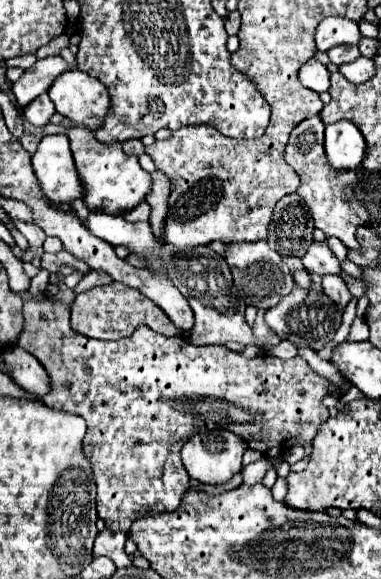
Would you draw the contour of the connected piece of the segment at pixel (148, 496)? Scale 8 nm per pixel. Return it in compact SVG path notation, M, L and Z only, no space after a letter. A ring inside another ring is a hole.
M28 298L24 302L22 312L24 312L26 326L24 326L24 332L20 336L18 346L22 346L32 356L36 356L40 360L40 364L46 368L48 376L50 376L50 392L42 400L46 404L50 404L52 408L60 408L60 410L68 410L72 414L80 414L86 420L86 424L88 424L88 432L86 432L86 438L84 438L84 452L86 452L86 456L92 462L92 470L94 470L94 478L96 478L96 486L98 486L98 496L96 496L98 516L104 520L104 524L106 524L106 528L110 532L128 532L134 520L146 516L150 512L174 512L180 506L182 496L190 488L190 476L188 476L186 468L182 466L180 450L184 446L184 440L188 440L190 436L198 434L200 430L214 430L214 428L230 430L236 436L240 436L244 442L248 442L248 446L252 450L258 450L258 452L262 452L268 458L276 458L276 456L286 454L294 444L306 446L308 442L312 442L314 436L316 436L316 432L320 430L320 426L328 420L328 408L322 406L320 400L328 394L328 384L330 382L326 378L318 376L300 356L296 356L292 360L282 360L282 358L276 358L272 354L266 354L266 356L256 356L256 358L248 360L242 354L232 352L232 350L228 350L224 346L194 346L182 334L178 334L178 336L162 336L162 334L150 330L144 324L140 324L132 332L132 336L120 338L116 342L92 340L88 336L72 332L72 328L70 328L70 306L64 304L64 302L60 302L60 300L50 300L50 298ZM234 408L250 412L250 422L244 422L244 424L234 422L234 418L232 418Z

